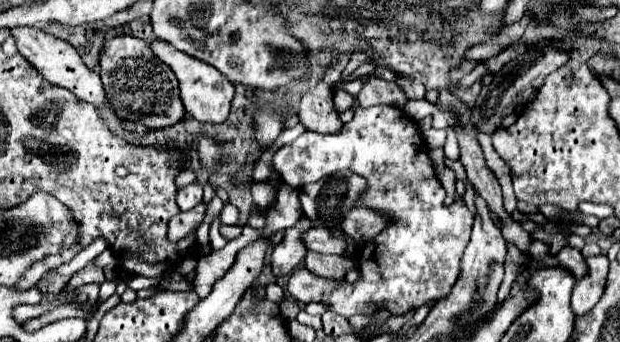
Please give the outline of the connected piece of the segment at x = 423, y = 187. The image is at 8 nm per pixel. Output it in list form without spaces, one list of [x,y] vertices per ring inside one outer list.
[[[388,105],[358,107],[354,109],[354,119],[346,123],[340,133],[320,135],[314,131],[306,131],[294,143],[284,145],[282,149],[276,151],[274,169],[282,175],[282,179],[288,185],[304,187],[306,183],[314,183],[340,169],[352,169],[354,173],[368,179],[368,191],[358,205],[382,211],[398,219],[396,225],[392,225],[388,231],[382,231],[370,245],[366,245],[366,251],[360,257],[362,263],[358,263],[358,269],[362,273],[360,283],[348,283],[348,281],[336,283],[330,279],[320,279],[306,269],[298,269],[292,273],[288,281],[288,293],[296,301],[302,301],[302,303],[322,301],[330,305],[330,311],[340,313],[344,317],[352,317],[356,313],[372,315],[378,307],[386,307],[392,315],[402,315],[410,307],[420,307],[426,301],[442,299],[450,293],[460,273],[460,259],[468,245],[468,231],[472,229],[474,219],[468,213],[464,201],[454,201],[450,207],[444,207],[444,189],[430,165],[428,149],[424,147],[422,141],[416,139],[412,131],[408,131],[408,125],[406,125],[408,119],[410,117],[404,111],[398,111],[396,107],[388,107]]]

